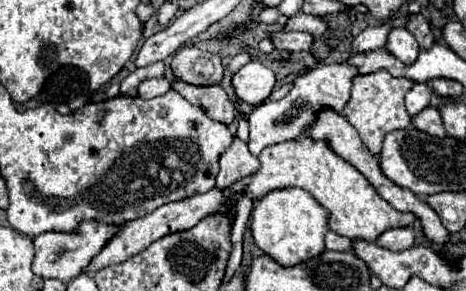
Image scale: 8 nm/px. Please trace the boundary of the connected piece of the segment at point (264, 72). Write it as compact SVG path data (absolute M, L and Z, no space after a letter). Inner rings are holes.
M249 61L247 65L243 65L233 75L231 83L233 83L235 95L241 101L245 101L249 105L259 105L273 91L275 73L267 65L263 65L259 61Z

